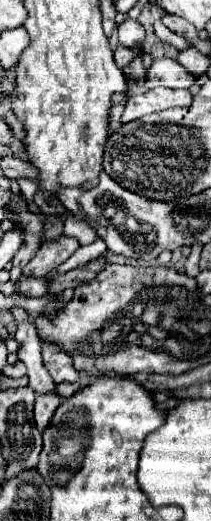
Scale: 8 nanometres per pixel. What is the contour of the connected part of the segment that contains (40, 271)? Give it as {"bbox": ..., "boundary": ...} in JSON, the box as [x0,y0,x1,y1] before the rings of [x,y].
{"bbox":[23,236,79,278],"boundary":[[[61,236],[57,242],[43,240],[39,250],[35,252],[33,260],[23,268],[23,274],[35,276],[35,278],[47,276],[59,264],[63,264],[77,248],[79,248],[79,242],[75,238],[69,238],[69,236]]]}

